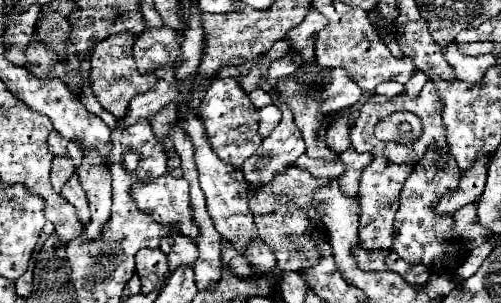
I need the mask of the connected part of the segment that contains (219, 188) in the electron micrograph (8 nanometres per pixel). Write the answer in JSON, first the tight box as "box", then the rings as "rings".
{"box":[181,110,259,252],"rings":[[[187,110],[187,118],[183,120],[181,126],[187,130],[195,146],[195,164],[199,168],[199,182],[205,192],[207,212],[211,212],[215,230],[225,240],[233,242],[237,252],[247,252],[247,244],[251,244],[251,240],[257,238],[259,232],[255,232],[255,220],[251,216],[251,210],[247,208],[247,182],[243,180],[243,172],[239,168],[231,168],[231,164],[217,158],[217,154],[209,146],[209,138],[203,128],[203,122],[193,114],[193,110]]]}

